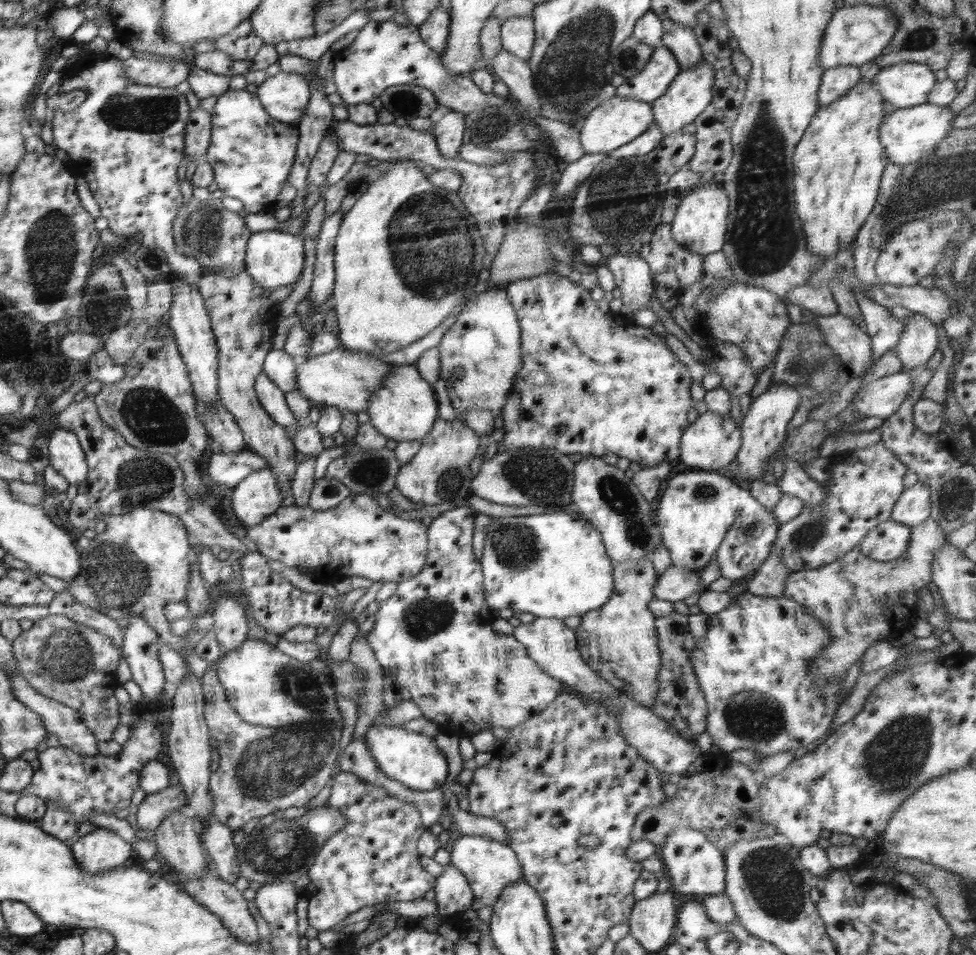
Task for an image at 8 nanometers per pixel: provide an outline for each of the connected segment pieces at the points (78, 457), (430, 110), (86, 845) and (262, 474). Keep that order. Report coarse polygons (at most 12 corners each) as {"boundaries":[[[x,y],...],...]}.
{"boundaries":[[[56,428],[49,463],[68,484],[83,484],[86,456],[78,438]],[[412,83],[386,88],[377,103],[398,126],[440,109],[431,90]],[[96,826],[72,846],[89,874],[124,866],[132,848]],[[271,470],[233,487],[233,511],[246,528],[284,500]]]}

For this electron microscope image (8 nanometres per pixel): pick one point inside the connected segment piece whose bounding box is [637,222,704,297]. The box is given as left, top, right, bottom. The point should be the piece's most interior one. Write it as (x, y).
(672, 266)

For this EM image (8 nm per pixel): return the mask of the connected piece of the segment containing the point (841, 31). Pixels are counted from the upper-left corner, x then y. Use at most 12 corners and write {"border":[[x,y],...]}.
{"border":[[840,6],[822,36],[824,70],[866,65],[890,45],[898,15]]}

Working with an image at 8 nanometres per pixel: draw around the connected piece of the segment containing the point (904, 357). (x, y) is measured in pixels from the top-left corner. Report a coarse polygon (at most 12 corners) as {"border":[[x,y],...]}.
{"border":[[919,313],[906,320],[894,350],[905,368],[927,367],[937,326]]}

